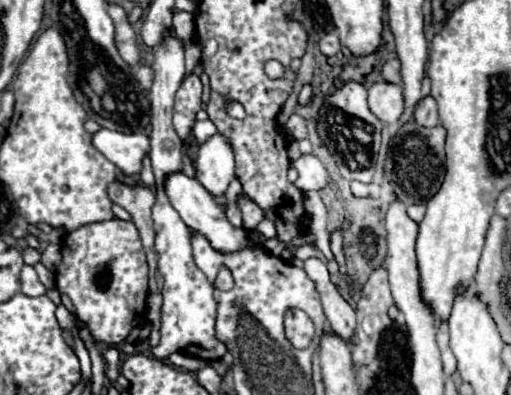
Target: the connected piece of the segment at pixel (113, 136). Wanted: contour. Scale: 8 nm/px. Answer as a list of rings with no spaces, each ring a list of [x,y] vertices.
[[[106,128],[94,134],[92,144],[128,176],[140,174],[142,160],[150,150],[150,140],[146,134],[122,134]]]

